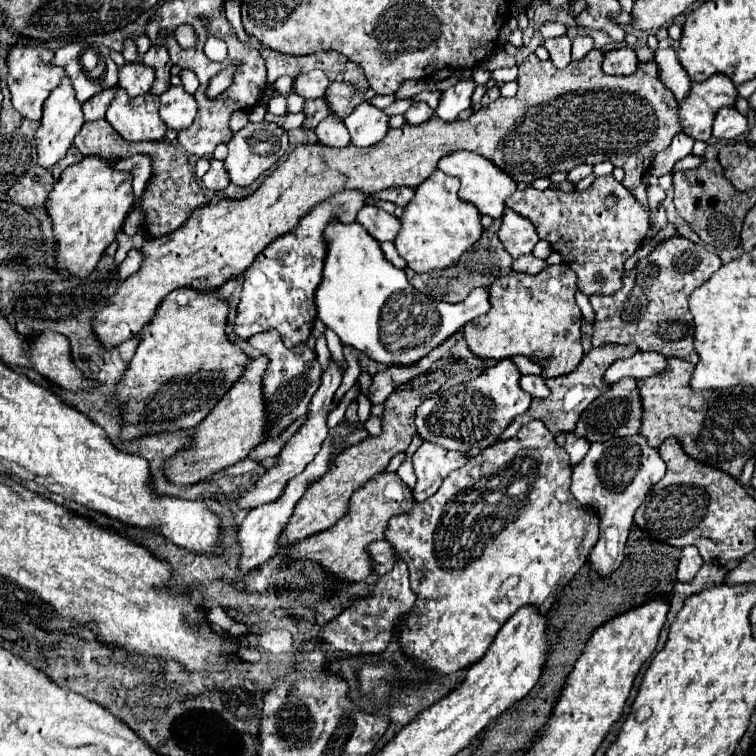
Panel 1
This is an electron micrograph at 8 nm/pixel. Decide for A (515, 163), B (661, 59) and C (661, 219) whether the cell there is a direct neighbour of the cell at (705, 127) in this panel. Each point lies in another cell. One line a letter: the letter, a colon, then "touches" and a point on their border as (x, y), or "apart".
A: touches (677, 116)
B: touches (687, 92)
C: apart

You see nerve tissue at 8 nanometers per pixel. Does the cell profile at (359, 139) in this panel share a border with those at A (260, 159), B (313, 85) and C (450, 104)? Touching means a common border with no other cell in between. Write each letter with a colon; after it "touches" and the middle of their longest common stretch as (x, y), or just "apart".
A: apart
B: apart
C: apart

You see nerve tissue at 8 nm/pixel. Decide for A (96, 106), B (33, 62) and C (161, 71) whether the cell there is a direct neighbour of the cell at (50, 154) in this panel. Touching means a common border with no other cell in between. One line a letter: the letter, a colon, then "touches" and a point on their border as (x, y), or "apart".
A: touches (82, 114)
B: touches (47, 97)
C: apart

